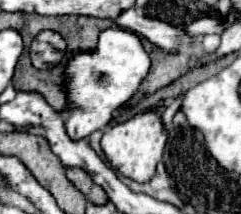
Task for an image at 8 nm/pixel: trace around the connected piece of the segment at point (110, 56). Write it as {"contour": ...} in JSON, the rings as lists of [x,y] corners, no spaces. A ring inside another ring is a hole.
{"contour":[[[119,26],[107,28],[99,34],[95,48],[77,50],[65,66],[67,84],[67,108],[63,110],[65,130],[73,140],[87,138],[91,132],[105,128],[113,118],[113,110],[129,102],[137,92],[141,80],[149,70],[149,56],[135,32],[127,32]]]}

